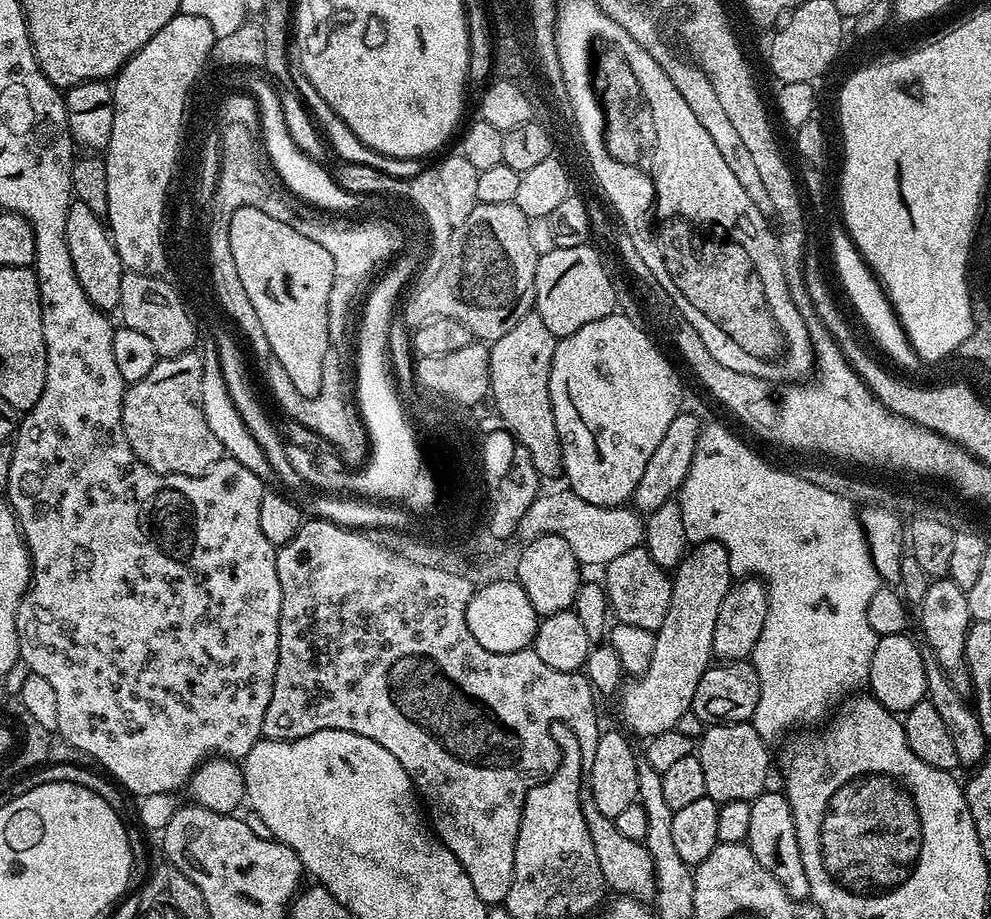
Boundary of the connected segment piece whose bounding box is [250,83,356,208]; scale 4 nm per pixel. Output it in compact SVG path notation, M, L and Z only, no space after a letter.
M251 83L250 92L255 97L259 108L264 149L282 182L295 197L301 201L309 200L310 203L317 204L320 208L354 207L356 204L355 194L347 192L342 185L336 184L335 178L323 168L323 163L319 159L312 159L294 144L294 139L290 138L290 131L287 130L286 122L283 120L279 91L270 92L271 86L271 83Z

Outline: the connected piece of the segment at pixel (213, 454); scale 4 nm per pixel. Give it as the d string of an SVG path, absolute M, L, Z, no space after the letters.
M196 350L157 360L146 378L125 387L122 426L136 459L158 474L204 476L226 456L202 414L202 355Z

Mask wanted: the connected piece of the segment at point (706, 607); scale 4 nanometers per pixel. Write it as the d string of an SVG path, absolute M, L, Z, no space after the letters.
M704 540L700 544L692 544L684 553L684 559L681 560L680 565L674 569L671 581L670 606L666 610L666 618L662 622L660 631L656 633L654 658L650 658L650 666L646 666L643 673L629 679L618 692L620 716L624 719L625 724L623 727L633 737L647 738L673 731L678 718L682 718L682 714L686 714L692 707L694 690L698 690L698 682L702 682L702 674L714 660L712 654L714 626L718 622L718 614L722 610L722 598L726 598L726 594L734 583L726 546L722 546L717 540Z

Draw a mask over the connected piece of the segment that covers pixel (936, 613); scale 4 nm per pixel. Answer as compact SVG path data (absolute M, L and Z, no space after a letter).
M936 578L929 583L926 598L918 606L920 612L920 628L924 631L923 643L934 650L934 658L938 658L938 666L946 674L946 678L965 698L973 695L972 679L966 662L966 634L968 625L973 623L968 605L968 593L947 578Z

